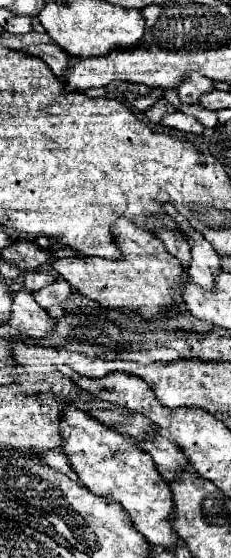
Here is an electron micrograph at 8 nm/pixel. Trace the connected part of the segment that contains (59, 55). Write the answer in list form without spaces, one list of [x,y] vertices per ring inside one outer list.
[[[53,43],[47,45],[29,45],[27,49],[23,49],[25,53],[31,53],[35,57],[43,57],[43,61],[49,65],[49,69],[61,79],[65,81],[65,71],[69,69],[69,63],[73,63],[73,57],[69,57],[67,53],[61,51],[61,47],[55,47]]]

